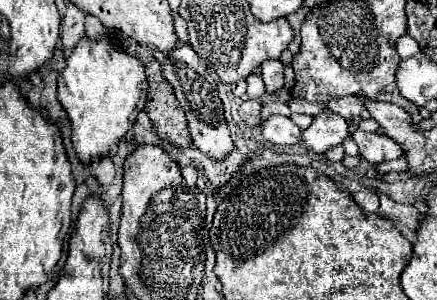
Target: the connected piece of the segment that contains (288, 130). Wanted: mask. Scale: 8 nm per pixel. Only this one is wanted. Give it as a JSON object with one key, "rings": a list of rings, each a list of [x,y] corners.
{"rings":[[[271,116],[263,122],[263,136],[273,144],[299,144],[301,130],[287,116]]]}

